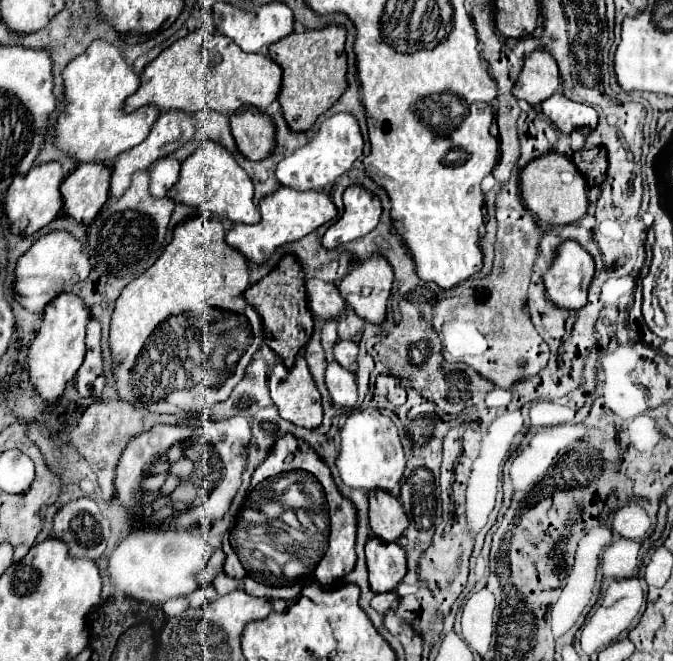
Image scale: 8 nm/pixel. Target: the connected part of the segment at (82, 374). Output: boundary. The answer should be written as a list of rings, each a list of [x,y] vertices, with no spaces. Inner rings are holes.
[[[91,319],[87,325],[87,355],[77,371],[77,391],[81,397],[101,397],[105,389],[103,357],[101,357],[101,323]]]

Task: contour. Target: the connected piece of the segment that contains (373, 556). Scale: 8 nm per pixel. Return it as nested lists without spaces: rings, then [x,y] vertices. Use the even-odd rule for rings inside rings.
[[[371,537],[365,545],[369,585],[373,593],[393,591],[407,573],[405,549],[399,543],[381,541],[381,537]]]

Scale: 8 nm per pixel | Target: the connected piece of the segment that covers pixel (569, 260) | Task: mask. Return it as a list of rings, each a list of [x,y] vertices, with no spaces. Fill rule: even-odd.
[[[563,241],[543,281],[547,297],[561,309],[587,305],[587,291],[595,275],[595,261],[577,241]]]

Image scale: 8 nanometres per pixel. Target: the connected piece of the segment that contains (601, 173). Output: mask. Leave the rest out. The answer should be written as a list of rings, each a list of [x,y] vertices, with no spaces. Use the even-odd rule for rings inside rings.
[[[593,147],[593,149],[577,151],[573,155],[573,163],[585,175],[589,187],[601,185],[605,181],[609,159],[607,159],[607,151],[603,147]]]

